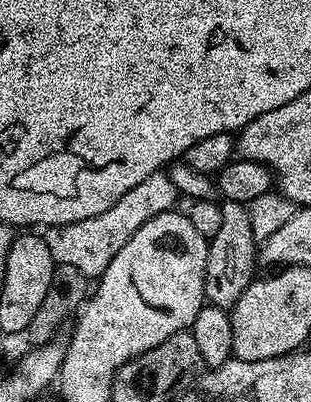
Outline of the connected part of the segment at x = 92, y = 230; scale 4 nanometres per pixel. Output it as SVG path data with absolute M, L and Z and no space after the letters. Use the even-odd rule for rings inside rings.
M167 171L154 172L132 190L128 190L115 205L104 210L104 213L96 218L47 228L42 237L52 253L55 265L73 266L87 279L92 280L102 276L108 263L119 253L121 246L128 242L144 222L156 214L171 211L177 205L175 202L179 196Z

